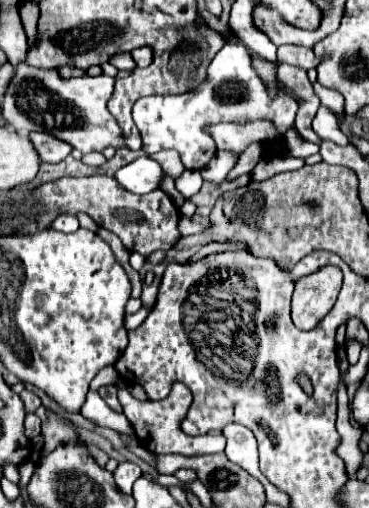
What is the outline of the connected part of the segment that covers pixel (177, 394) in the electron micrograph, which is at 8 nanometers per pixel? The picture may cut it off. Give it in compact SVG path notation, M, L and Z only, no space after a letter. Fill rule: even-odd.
M173 382L171 392L167 398L157 400L157 402L139 402L135 400L127 390L119 390L119 402L123 406L123 414L127 416L127 420L131 422L131 426L135 428L135 434L139 438L139 442L153 454L185 454L185 456L201 456L201 454L217 454L223 452L225 448L225 436L217 436L217 438L209 438L209 436L185 436L179 428L183 416L187 414L189 406L191 406L191 392L189 388L185 388L185 384L181 382Z

